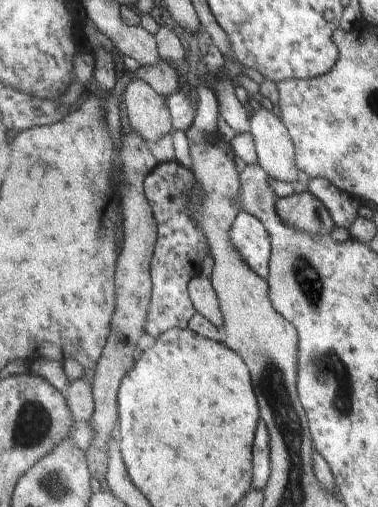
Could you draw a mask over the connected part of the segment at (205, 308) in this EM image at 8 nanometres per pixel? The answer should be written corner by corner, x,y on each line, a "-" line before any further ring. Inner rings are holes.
202,273
195,276
189,282
188,290
198,313
212,321
219,329
223,329
224,315
211,278

